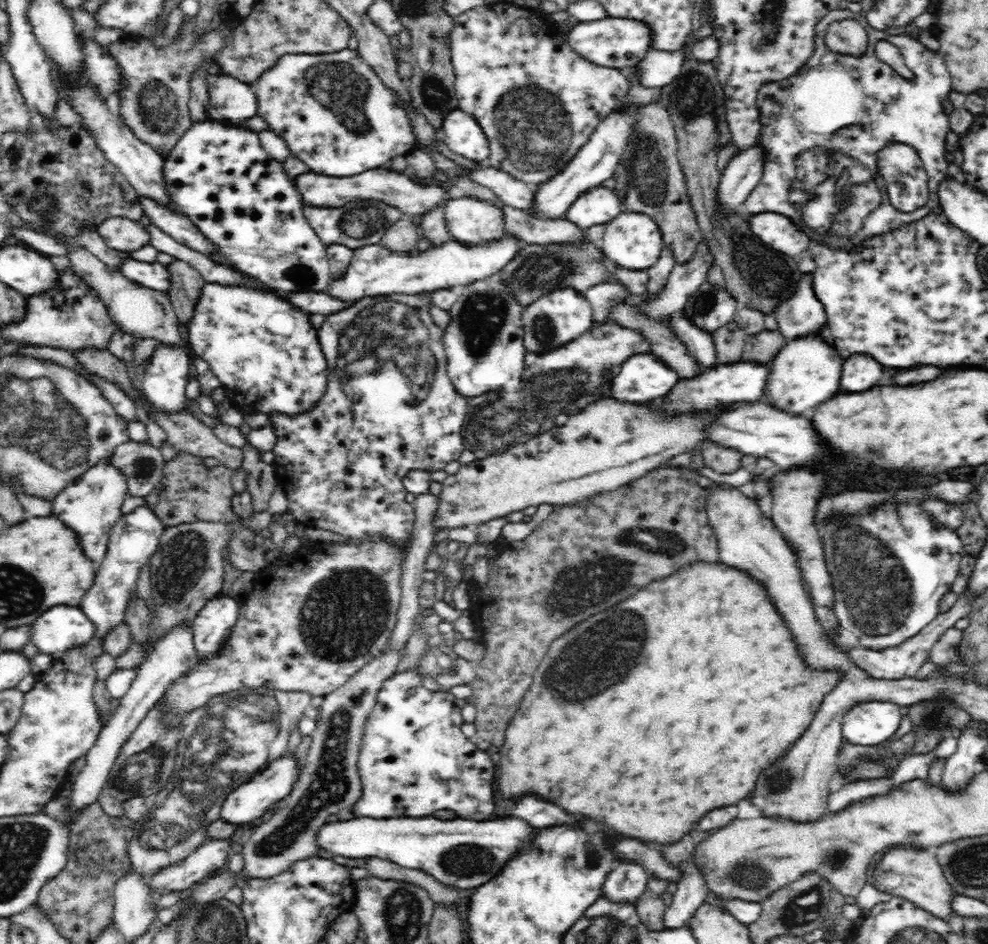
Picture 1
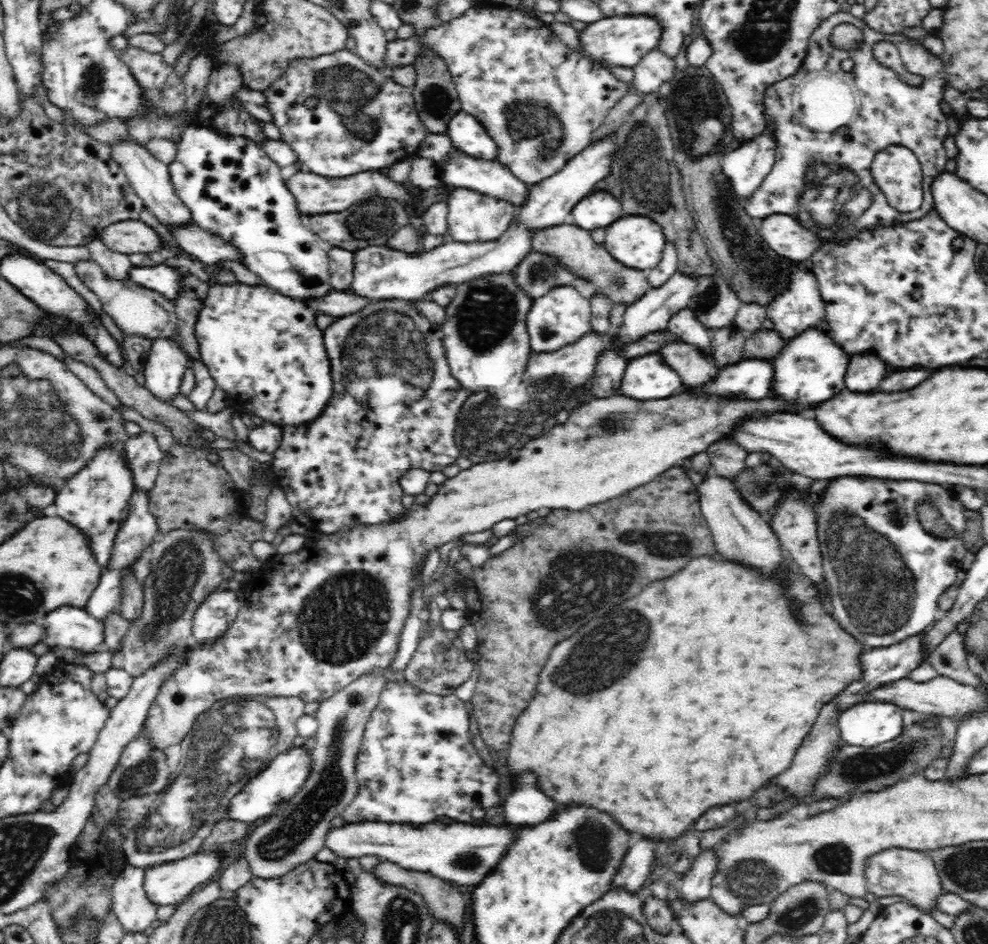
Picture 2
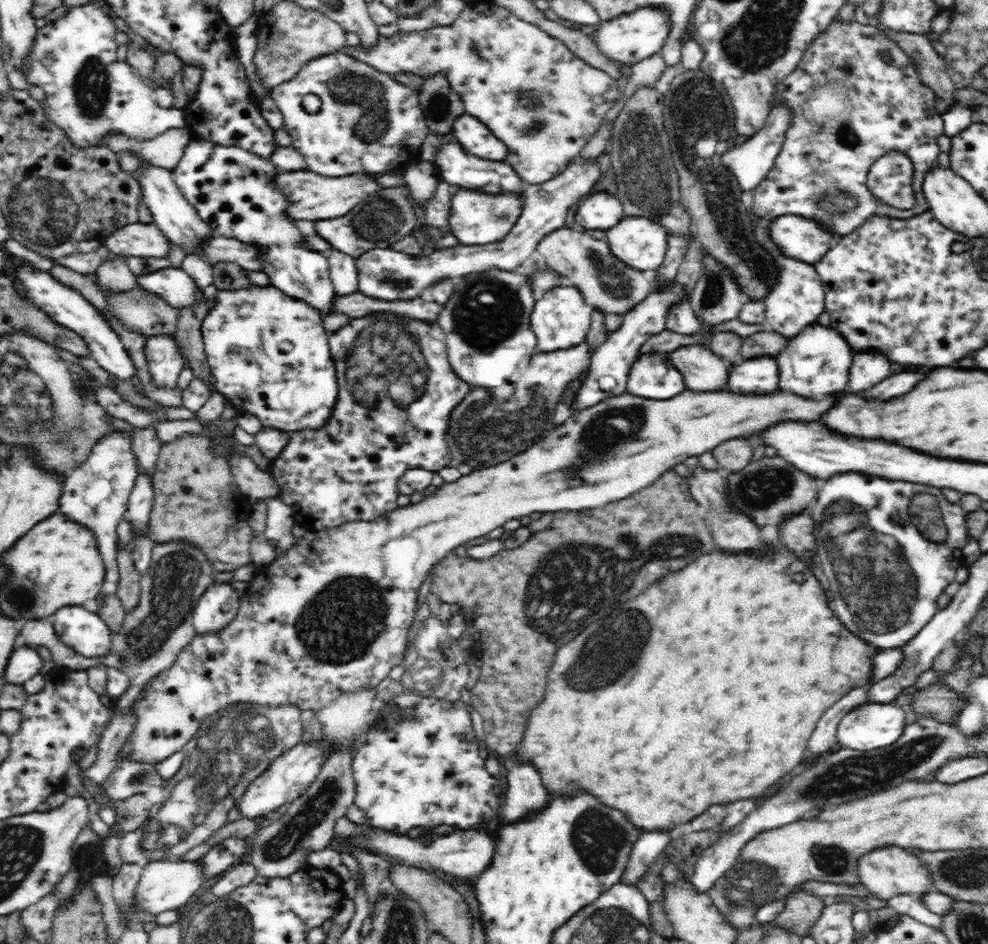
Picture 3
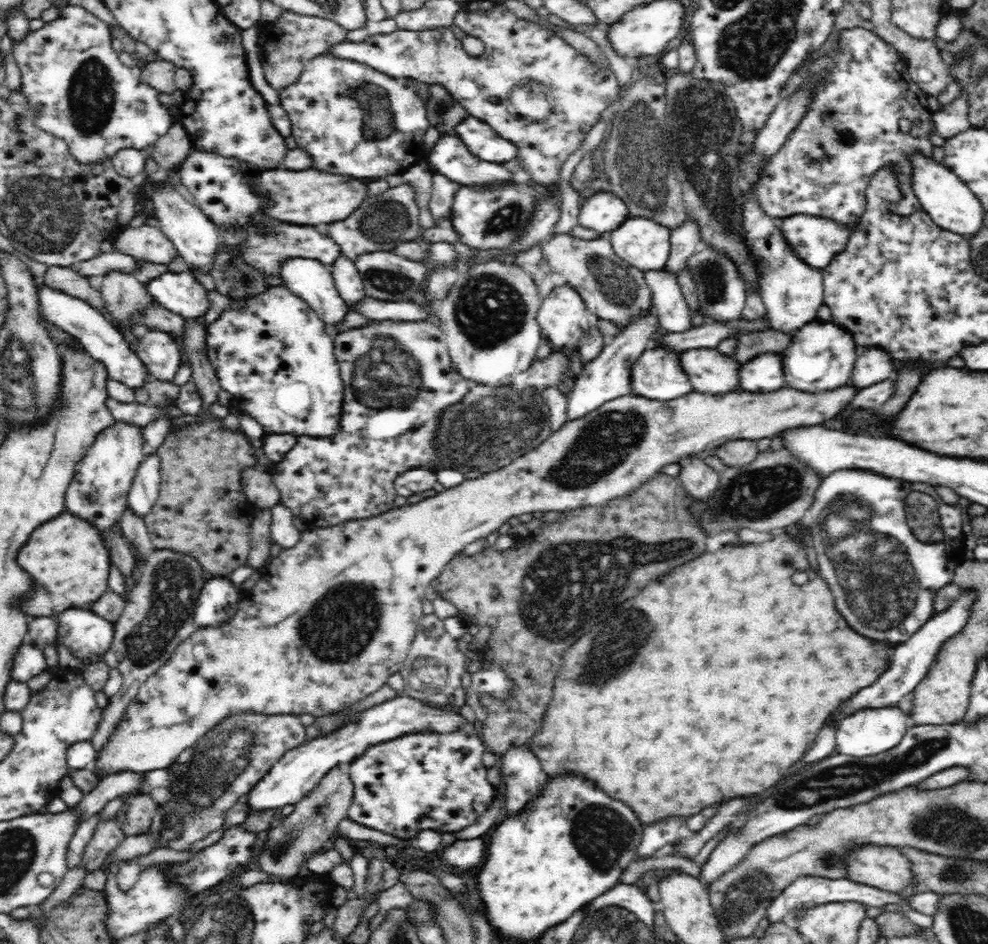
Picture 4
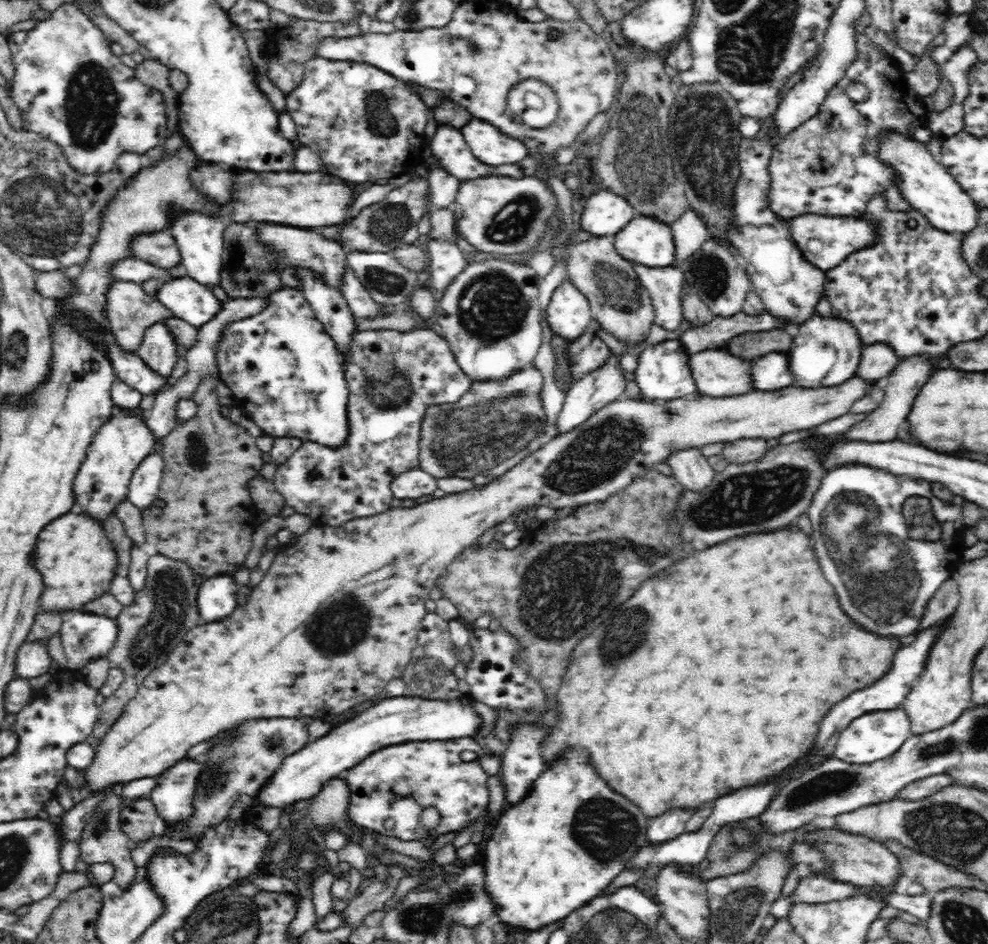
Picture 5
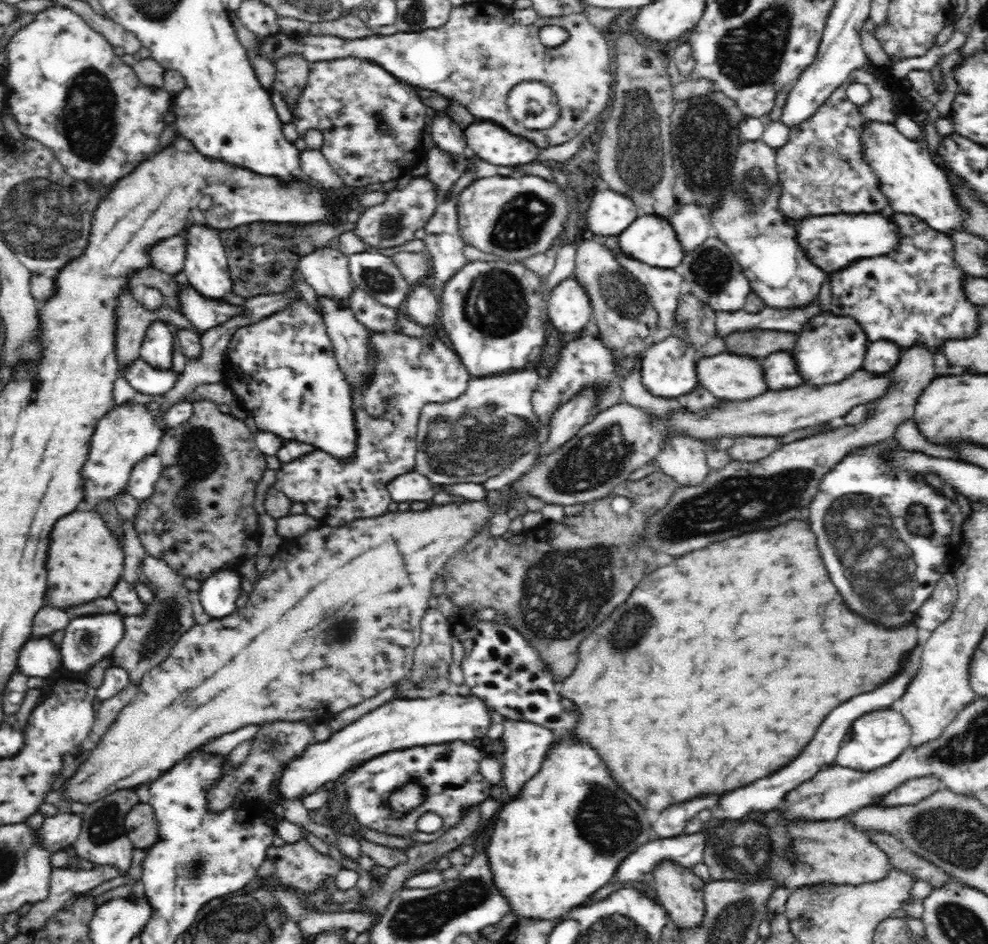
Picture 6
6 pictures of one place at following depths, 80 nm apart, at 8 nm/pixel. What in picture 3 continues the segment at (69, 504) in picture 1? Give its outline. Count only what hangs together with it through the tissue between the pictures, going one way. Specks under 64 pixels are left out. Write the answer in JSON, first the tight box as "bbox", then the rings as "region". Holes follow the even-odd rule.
{"bbox":[60,432,140,584],"region":[[[130,432],[108,434],[102,441],[98,441],[98,444],[91,450],[87,460],[78,466],[78,468],[75,468],[72,474],[68,475],[68,478],[65,478],[61,490],[60,512],[66,514],[68,518],[80,522],[80,524],[84,525],[84,528],[90,529],[92,534],[96,534],[100,556],[102,556],[102,560],[106,564],[106,582],[112,582],[112,584],[118,584],[120,578],[117,565],[118,537],[116,528],[118,528],[120,520],[122,520],[127,512],[130,493],[134,488],[136,477],[140,476],[136,457],[132,454],[131,434]]]}

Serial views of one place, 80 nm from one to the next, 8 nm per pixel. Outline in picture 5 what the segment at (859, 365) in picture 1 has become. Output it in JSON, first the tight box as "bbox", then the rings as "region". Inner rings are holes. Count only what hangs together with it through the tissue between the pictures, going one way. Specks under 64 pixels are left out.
{"bbox":[858,344,901,380],"region":[[[884,344],[865,345],[861,352],[860,368],[858,376],[864,380],[880,380],[890,376],[890,372],[901,362],[896,358],[896,353]]]}

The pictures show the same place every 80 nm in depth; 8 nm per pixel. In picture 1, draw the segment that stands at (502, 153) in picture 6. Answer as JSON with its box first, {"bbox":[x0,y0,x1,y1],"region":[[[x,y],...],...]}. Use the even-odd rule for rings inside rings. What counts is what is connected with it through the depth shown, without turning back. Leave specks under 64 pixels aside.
{"bbox":[439,109,488,164],"region":[[[460,109],[449,111],[442,120],[439,133],[452,152],[479,164],[486,163],[488,137],[484,138],[484,131],[471,114]]]}

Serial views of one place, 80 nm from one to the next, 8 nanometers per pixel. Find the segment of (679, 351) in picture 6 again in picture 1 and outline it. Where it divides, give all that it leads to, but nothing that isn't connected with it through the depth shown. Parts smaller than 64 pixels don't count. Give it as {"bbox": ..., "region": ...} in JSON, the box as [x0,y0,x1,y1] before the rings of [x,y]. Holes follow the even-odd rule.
{"bbox":[610,352,678,402],"region":[[[652,352],[634,354],[611,379],[610,393],[612,398],[622,402],[648,402],[663,398],[678,379],[677,373]]]}

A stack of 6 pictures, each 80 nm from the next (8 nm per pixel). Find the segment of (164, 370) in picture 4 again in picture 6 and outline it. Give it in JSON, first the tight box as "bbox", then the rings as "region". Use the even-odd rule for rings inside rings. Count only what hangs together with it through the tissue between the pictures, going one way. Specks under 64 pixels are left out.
{"bbox":[140,321,175,370],"region":[[[156,321],[146,328],[144,342],[140,349],[140,359],[154,369],[170,370],[175,348],[173,326]]]}

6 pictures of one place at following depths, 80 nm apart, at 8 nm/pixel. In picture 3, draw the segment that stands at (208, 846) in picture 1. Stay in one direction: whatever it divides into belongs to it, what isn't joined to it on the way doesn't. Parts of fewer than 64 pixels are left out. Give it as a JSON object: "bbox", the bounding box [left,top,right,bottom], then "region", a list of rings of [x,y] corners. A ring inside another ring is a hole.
{"bbox":[135,859,204,917],"region":[[[164,859],[150,862],[142,868],[143,874],[136,888],[135,897],[140,907],[144,907],[144,911],[148,911],[154,917],[170,910],[179,912],[190,903],[192,896],[204,883],[204,867],[200,860],[190,862]]]}

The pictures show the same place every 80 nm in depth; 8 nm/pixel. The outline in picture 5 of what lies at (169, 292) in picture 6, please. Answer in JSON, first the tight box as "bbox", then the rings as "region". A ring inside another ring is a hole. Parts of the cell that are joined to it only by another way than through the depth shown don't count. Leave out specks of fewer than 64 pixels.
{"bbox":[110,255,171,285],"region":[[[134,255],[130,256],[130,258],[124,258],[124,260],[118,260],[116,264],[112,264],[110,273],[117,280],[135,282],[140,285],[142,282],[150,280],[150,278],[156,279],[161,284],[168,282],[171,278],[166,269],[143,261]]]}

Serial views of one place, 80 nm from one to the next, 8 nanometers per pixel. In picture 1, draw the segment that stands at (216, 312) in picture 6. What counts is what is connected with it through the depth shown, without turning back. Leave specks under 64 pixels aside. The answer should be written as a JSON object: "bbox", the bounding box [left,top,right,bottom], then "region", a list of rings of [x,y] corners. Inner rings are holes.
{"bbox":[120,257,170,291],"region":[[[132,257],[124,258],[120,262],[120,273],[128,277],[132,282],[138,283],[143,287],[164,291],[170,290],[169,274],[166,266],[160,262],[140,262]]]}

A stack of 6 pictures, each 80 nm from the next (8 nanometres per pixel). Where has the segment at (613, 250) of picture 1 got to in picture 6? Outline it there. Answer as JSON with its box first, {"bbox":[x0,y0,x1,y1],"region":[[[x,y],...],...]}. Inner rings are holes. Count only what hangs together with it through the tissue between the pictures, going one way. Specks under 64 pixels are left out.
{"bbox":[617,214,685,269],"region":[[[640,214],[617,240],[625,256],[649,266],[673,269],[684,260],[685,252],[674,227],[656,215]]]}

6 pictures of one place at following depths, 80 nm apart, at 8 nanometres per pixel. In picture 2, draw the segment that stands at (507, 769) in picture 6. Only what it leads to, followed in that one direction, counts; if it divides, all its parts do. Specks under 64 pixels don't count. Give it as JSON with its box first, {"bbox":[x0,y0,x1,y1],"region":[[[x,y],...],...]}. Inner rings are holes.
{"bbox":[503,782,560,825],"region":[[[524,782],[524,786],[522,784],[518,786],[520,790],[516,790],[516,794],[510,794],[506,804],[503,804],[503,816],[506,822],[514,822],[518,825],[540,824],[548,820],[554,814],[554,810],[560,808],[558,802],[544,798],[544,794],[540,794],[540,790],[532,786],[532,782]]]}

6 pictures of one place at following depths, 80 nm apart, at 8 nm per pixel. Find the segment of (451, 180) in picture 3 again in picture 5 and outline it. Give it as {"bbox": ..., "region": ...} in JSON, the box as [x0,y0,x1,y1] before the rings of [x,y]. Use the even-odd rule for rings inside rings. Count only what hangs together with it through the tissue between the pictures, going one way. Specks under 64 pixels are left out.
{"bbox":[427,125,494,182],"region":[[[437,125],[428,143],[427,156],[436,158],[441,168],[461,182],[494,175],[490,166],[472,156],[462,131],[450,125]]]}

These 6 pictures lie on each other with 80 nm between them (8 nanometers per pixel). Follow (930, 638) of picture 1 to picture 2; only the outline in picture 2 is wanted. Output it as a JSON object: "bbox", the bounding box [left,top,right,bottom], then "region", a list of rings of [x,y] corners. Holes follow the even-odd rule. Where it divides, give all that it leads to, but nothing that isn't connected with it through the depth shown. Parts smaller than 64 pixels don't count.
{"bbox":[838,630,927,709],"region":[[[925,630],[912,635],[896,645],[883,647],[882,649],[874,649],[863,647],[860,652],[860,666],[862,666],[863,678],[857,683],[851,684],[838,695],[838,705],[840,709],[849,709],[857,702],[862,702],[861,694],[869,691],[872,687],[878,687],[881,683],[888,683],[906,678],[910,672],[926,660],[927,650],[924,644]]]}

